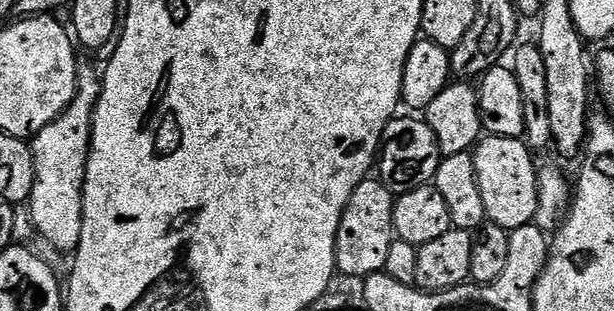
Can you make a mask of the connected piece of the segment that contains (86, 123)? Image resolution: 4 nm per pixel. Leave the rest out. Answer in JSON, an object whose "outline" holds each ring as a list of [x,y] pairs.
{"outline":[[[81,63],[76,69],[76,93],[70,106],[50,126],[31,137],[34,158],[34,186],[26,201],[36,232],[52,248],[60,252],[75,253],[82,238],[84,217],[84,179],[86,162],[92,141],[92,111],[100,97],[101,73]]]}

